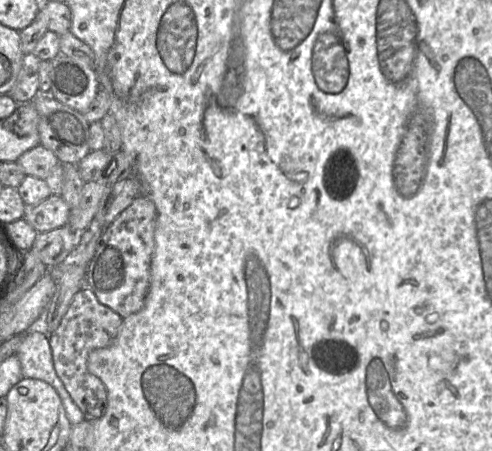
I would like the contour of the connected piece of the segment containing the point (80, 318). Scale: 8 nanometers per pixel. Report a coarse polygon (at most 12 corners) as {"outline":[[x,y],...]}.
{"outline":[[84,286],[49,335],[55,371],[89,422],[105,414],[88,370],[123,321]]}

